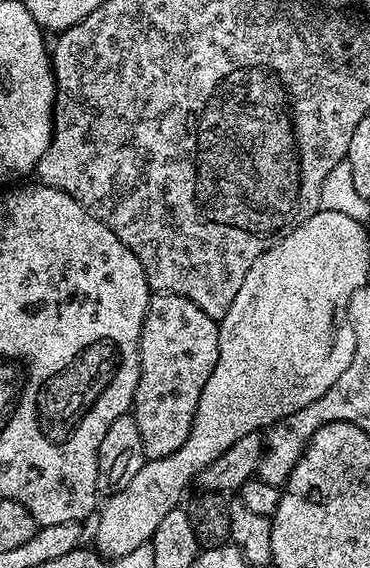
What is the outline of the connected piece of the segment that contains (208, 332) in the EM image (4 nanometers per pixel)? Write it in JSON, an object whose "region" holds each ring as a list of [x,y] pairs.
{"region":[[[169,294],[169,390],[155,392],[153,386],[137,386],[131,407],[135,424],[139,424],[139,436],[143,436],[146,459],[171,456],[171,452],[183,448],[183,440],[187,440],[199,408],[203,384],[215,372],[218,360],[218,323],[199,304]]]}

